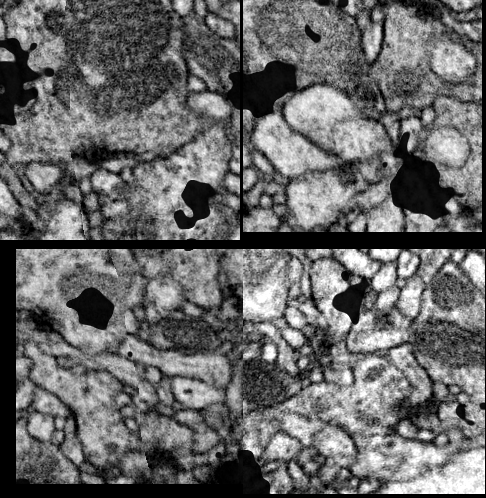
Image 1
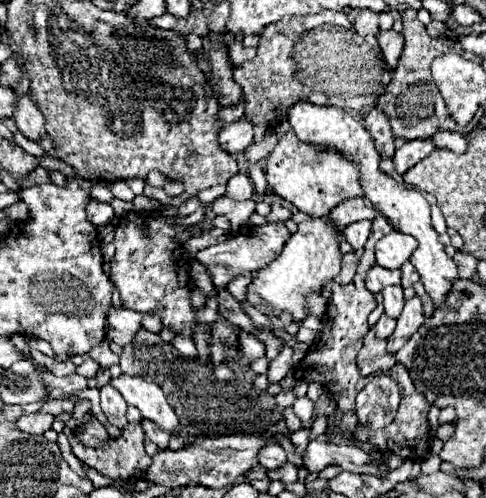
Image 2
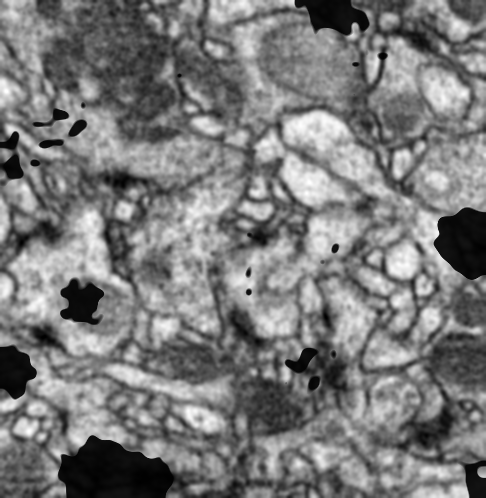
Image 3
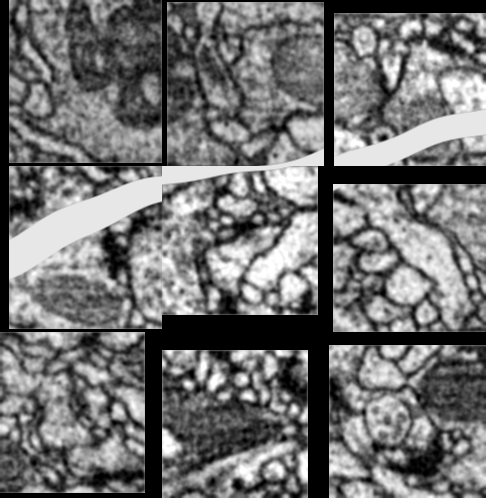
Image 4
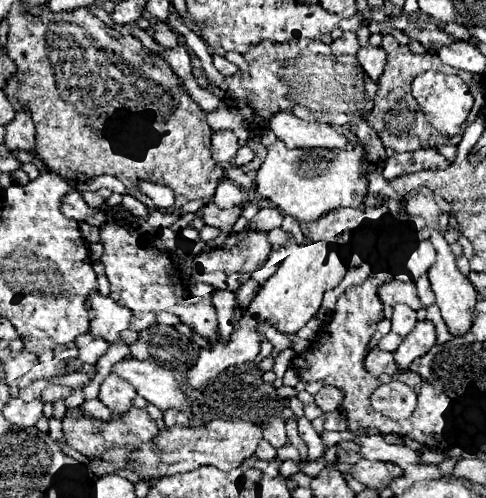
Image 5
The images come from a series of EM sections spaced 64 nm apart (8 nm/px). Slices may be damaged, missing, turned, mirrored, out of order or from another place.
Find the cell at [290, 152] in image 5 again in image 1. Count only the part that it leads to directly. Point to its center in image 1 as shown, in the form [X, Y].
[290, 153]

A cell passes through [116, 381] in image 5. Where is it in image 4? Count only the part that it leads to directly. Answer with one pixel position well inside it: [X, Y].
[96, 400]

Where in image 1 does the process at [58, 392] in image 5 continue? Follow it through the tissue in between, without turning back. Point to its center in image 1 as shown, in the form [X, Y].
[43, 403]

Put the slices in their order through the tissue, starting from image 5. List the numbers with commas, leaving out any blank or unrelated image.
5, 2, 4, 3, 1

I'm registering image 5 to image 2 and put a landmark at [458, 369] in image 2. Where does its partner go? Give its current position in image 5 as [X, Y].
[478, 376]

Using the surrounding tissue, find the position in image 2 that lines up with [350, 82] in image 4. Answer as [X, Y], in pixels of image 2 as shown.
[350, 61]

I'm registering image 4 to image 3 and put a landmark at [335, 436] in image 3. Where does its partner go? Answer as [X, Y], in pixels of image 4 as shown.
[337, 444]

